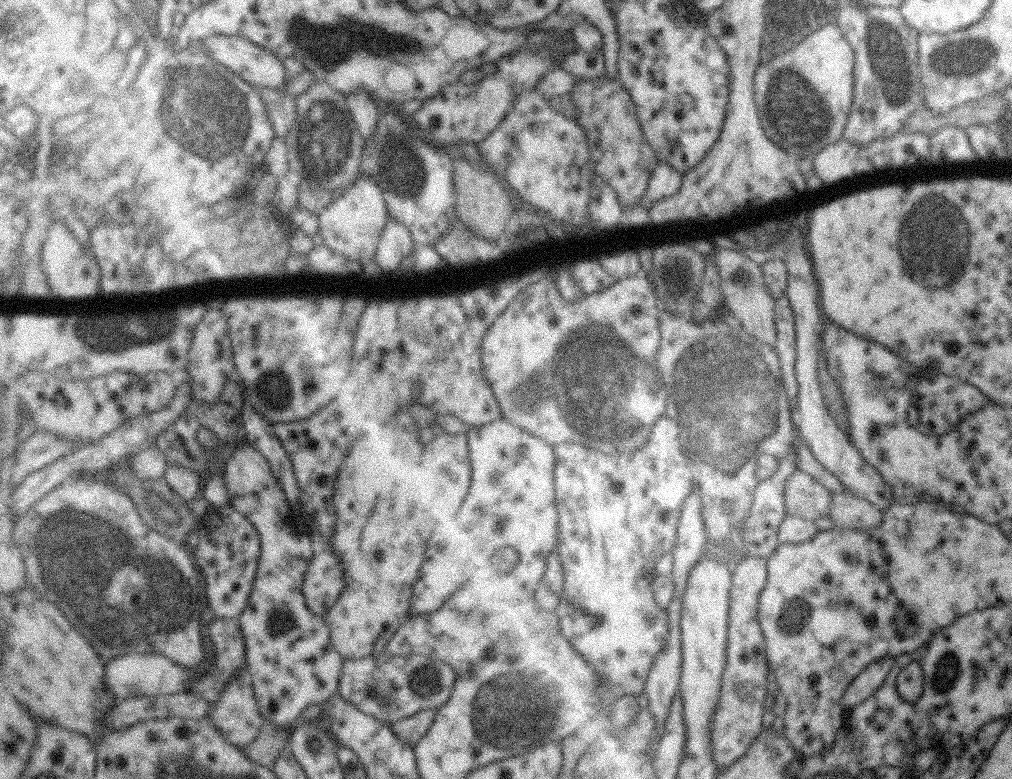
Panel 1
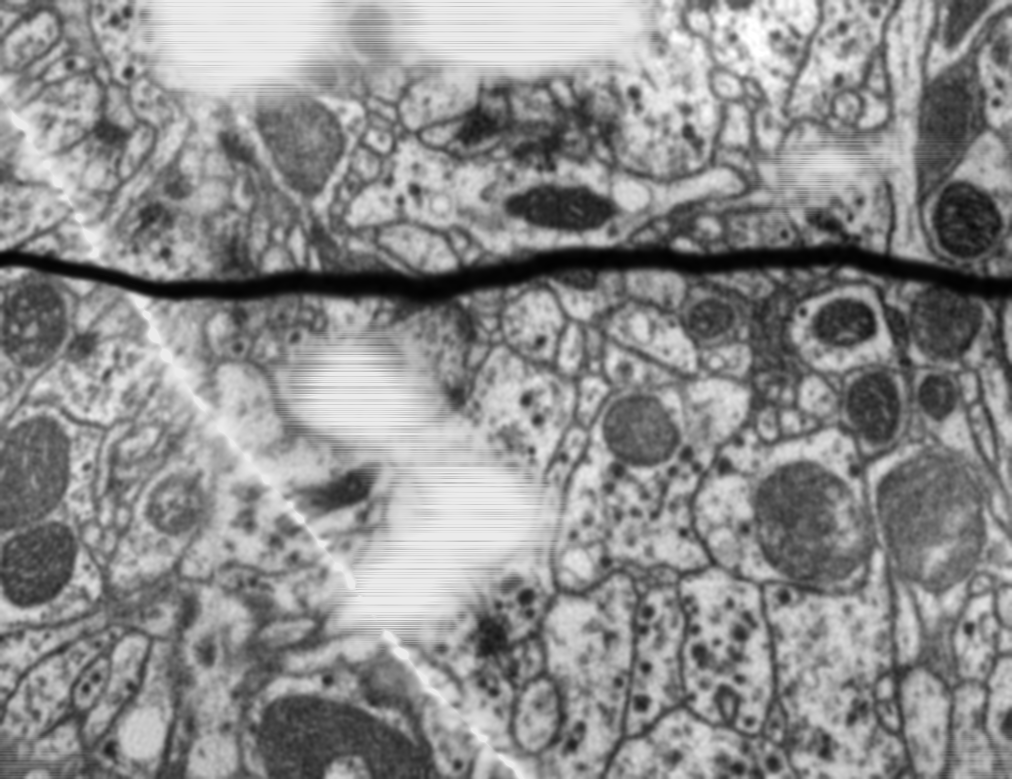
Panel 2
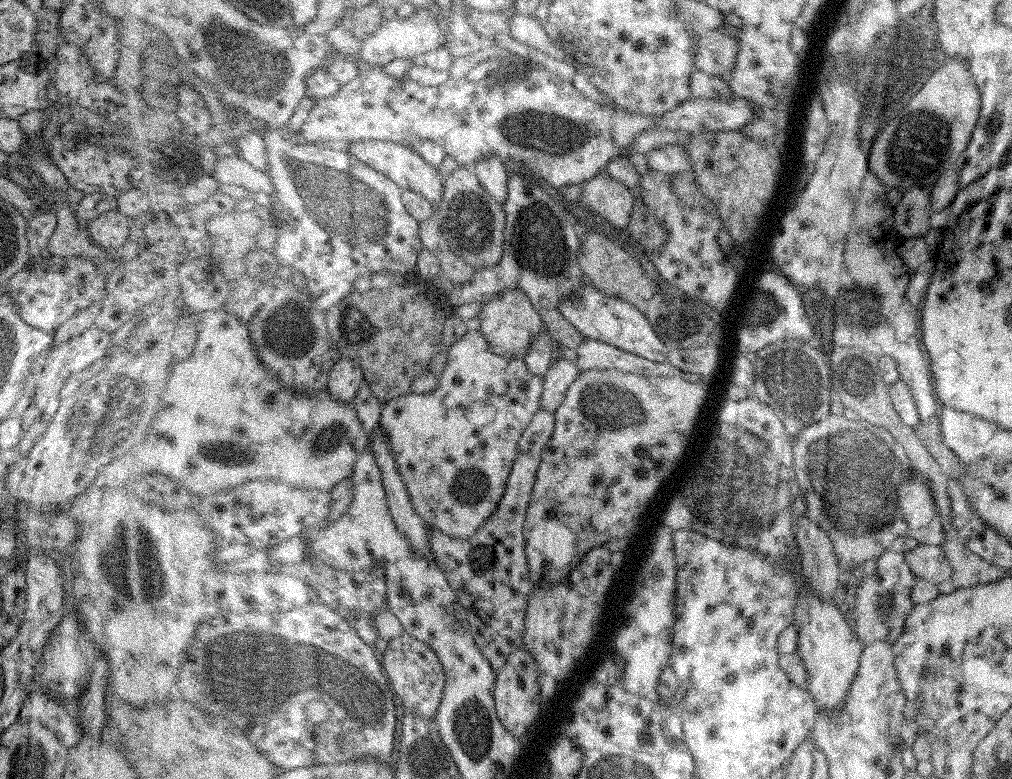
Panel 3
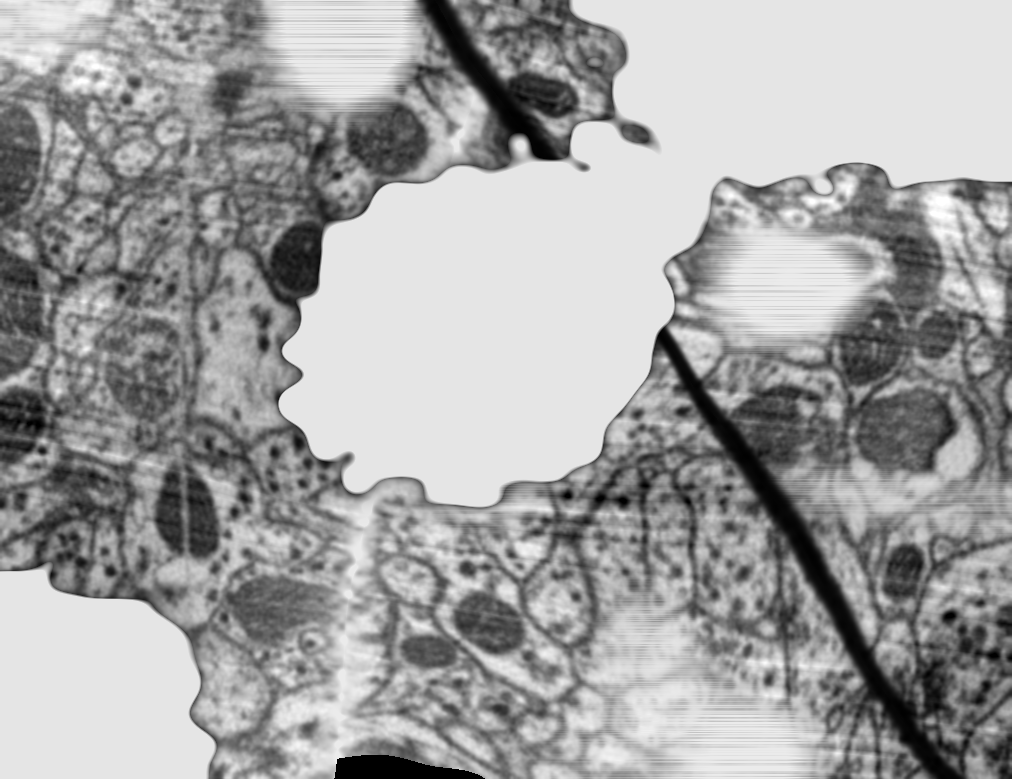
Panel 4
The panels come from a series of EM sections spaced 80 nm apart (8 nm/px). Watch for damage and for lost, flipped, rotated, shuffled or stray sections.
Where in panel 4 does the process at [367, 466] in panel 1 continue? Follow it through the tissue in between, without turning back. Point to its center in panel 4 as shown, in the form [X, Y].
[613, 547]

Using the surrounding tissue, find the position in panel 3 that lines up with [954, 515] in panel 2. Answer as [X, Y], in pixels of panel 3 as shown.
[875, 478]

